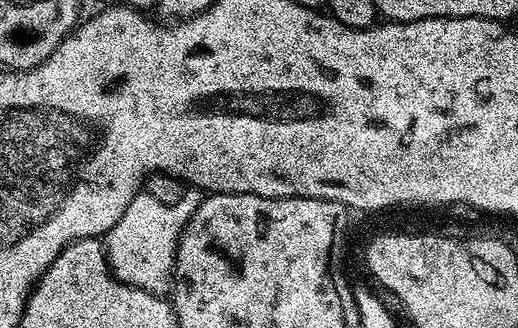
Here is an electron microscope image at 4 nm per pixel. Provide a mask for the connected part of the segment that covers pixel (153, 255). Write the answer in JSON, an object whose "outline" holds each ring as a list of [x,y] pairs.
{"outline":[[[188,189],[176,205],[164,205],[164,201],[156,201],[156,197],[139,193],[128,209],[124,209],[124,217],[120,217],[104,237],[106,260],[118,280],[153,295],[169,296],[174,282],[178,239],[203,198],[203,192]]]}

